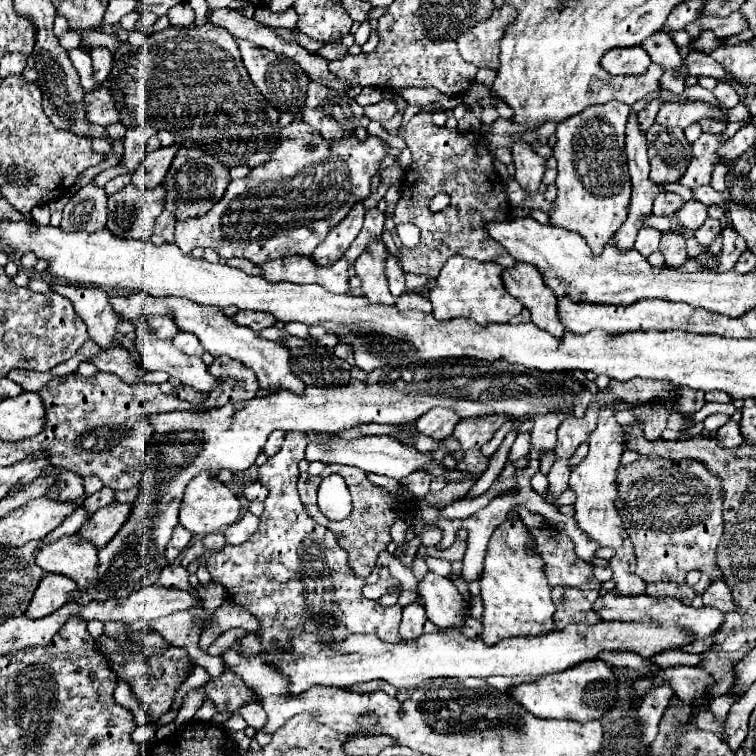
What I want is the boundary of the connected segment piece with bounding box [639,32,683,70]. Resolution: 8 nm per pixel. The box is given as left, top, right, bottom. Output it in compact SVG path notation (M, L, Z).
M657 32L657 34L649 36L649 40L643 40L639 46L645 48L645 52L649 52L651 60L655 64L661 64L663 70L677 70L683 64L675 42L665 32Z

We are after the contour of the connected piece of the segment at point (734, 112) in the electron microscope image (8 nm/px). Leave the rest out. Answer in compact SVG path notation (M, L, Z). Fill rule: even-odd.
M739 103L734 108L731 109L721 109L721 111L727 116L729 122L739 122L739 121L750 121L750 113L747 108Z

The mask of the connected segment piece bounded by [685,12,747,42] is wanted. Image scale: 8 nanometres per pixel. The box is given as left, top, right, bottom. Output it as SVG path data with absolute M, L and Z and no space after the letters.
M733 12L733 14L727 16L727 18L701 16L701 18L697 18L693 24L689 24L689 28L685 28L685 32L689 34L691 42L695 42L697 36L701 36L701 32L703 32L705 28L709 28L715 36L721 36L721 40L723 40L723 38L729 38L729 36L733 36L733 34L743 32L743 30L747 28L747 24L745 24L745 20L743 20L743 16L741 16L739 12Z

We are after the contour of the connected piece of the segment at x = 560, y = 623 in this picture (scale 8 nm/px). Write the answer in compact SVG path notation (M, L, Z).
M556 586L551 592L552 600L557 606L553 616L557 630L567 624L597 624L601 618L591 610L591 604L597 600L597 590L580 590L571 587Z

